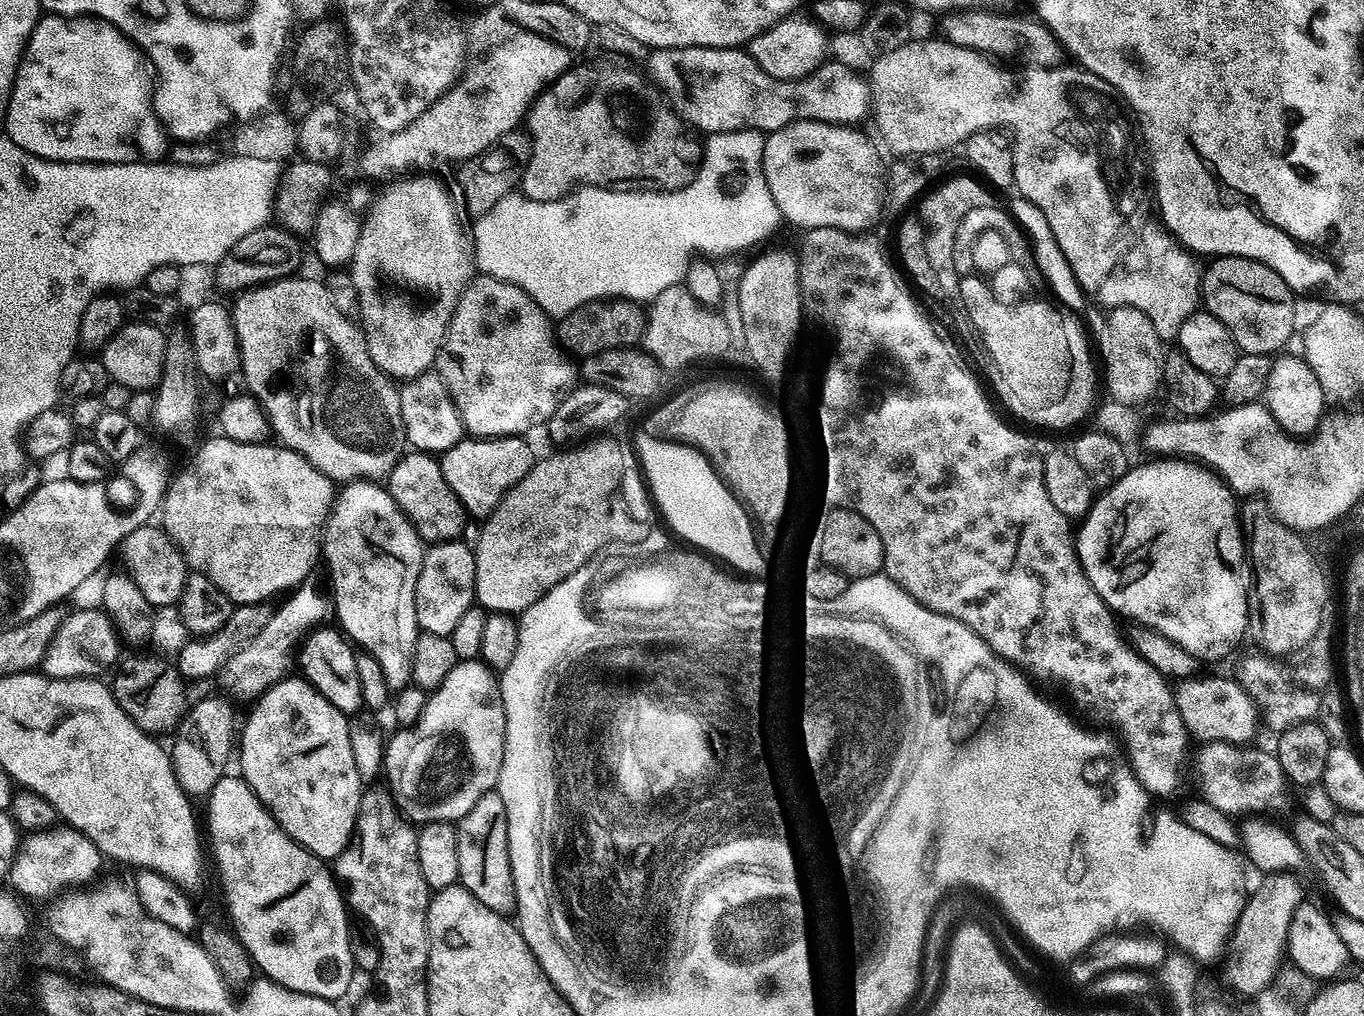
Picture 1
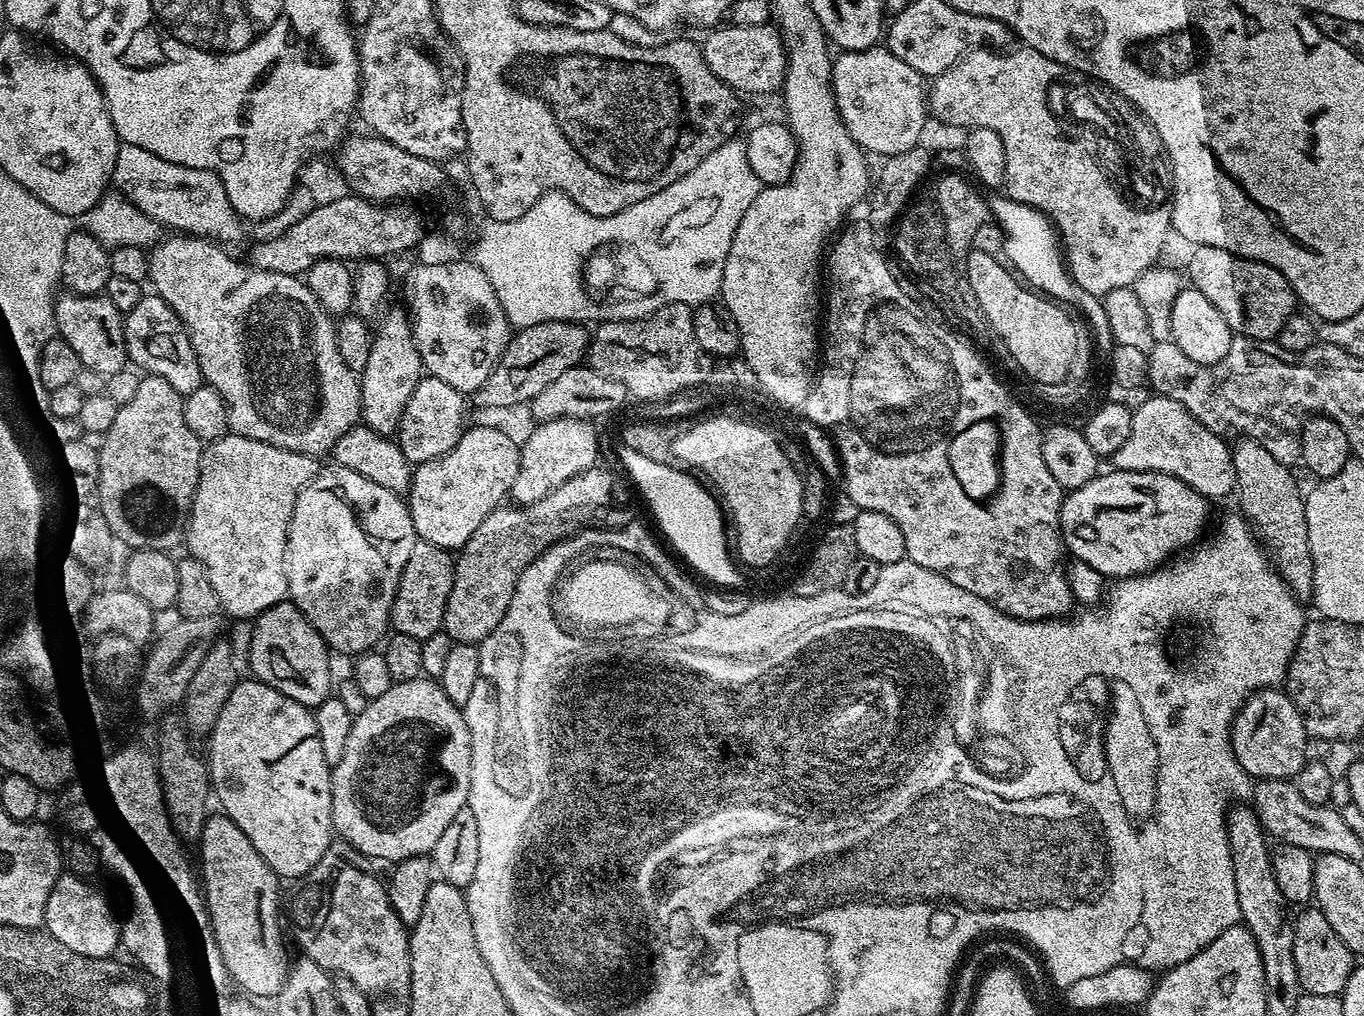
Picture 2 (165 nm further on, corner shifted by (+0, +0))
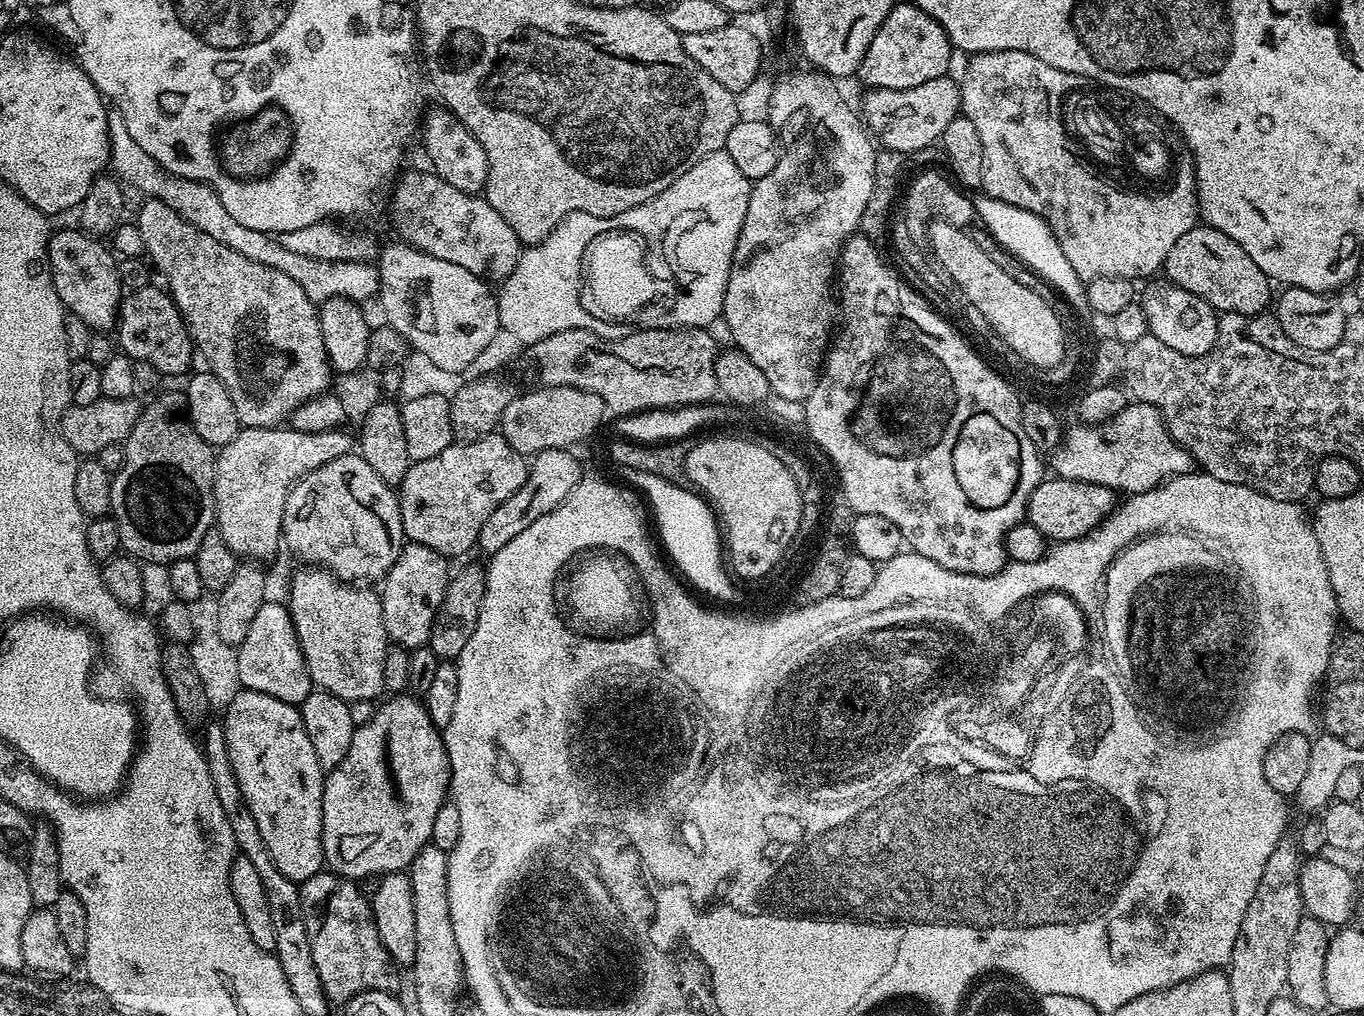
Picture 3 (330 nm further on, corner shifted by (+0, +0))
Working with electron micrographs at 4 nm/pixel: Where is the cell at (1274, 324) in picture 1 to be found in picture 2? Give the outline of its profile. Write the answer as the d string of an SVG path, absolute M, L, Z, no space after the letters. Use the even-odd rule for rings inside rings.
M1205 244L1195 245L1191 249L1192 253L1188 256L1188 276L1186 272L1186 280L1191 287L1198 289L1204 295L1210 303L1218 310L1218 314L1222 314L1222 318L1226 318L1226 322L1232 327L1233 333L1237 336L1249 336L1255 340L1271 341L1273 338L1279 337L1280 331L1284 323L1290 319L1297 311L1298 301L1296 299L1296 291L1290 286L1290 282L1281 274L1279 267L1271 268L1266 266L1260 260L1247 260L1241 256L1235 256L1230 254L1227 248L1219 248L1218 246L1206 246Z

